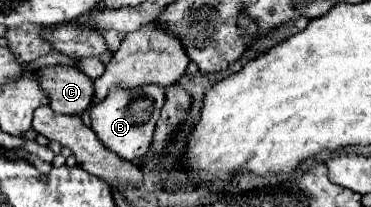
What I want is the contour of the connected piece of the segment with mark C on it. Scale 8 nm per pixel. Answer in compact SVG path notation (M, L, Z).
M47 67L39 71L39 79L51 97L51 109L63 115L81 115L93 103L93 79L75 67Z

